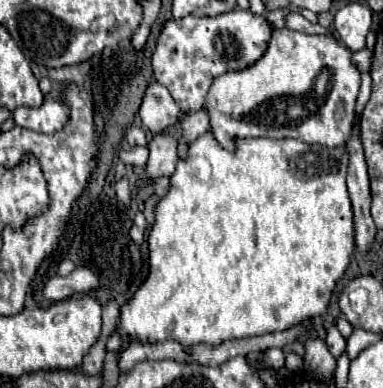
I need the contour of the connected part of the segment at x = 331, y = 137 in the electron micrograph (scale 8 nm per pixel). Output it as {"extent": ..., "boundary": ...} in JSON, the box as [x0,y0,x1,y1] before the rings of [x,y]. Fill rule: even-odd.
{"extent":[205,27,361,149],"boundary":[[[283,27],[273,29],[267,51],[253,65],[239,71],[227,71],[213,81],[205,105],[209,109],[215,139],[225,149],[235,149],[235,137],[293,137],[309,145],[317,143],[323,147],[339,147],[347,141],[351,133],[359,83],[361,75],[355,65],[351,65],[351,51],[343,47],[337,39],[325,35],[305,35]],[[273,101],[279,101],[279,105],[271,109]]]}

